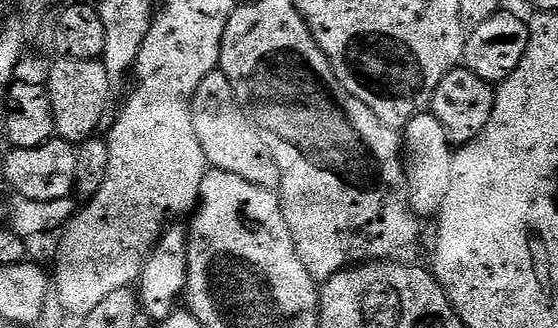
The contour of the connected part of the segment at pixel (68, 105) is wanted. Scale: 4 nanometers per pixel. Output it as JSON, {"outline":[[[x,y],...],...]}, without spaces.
{"outline":[[[57,58],[54,61],[49,80],[47,79],[53,131],[68,144],[79,146],[85,140],[94,139],[98,135],[97,127],[105,120],[109,95],[115,92],[115,86],[107,74],[107,66],[101,59]]]}

